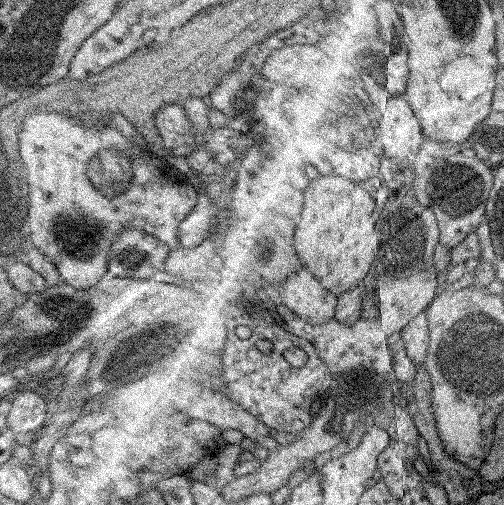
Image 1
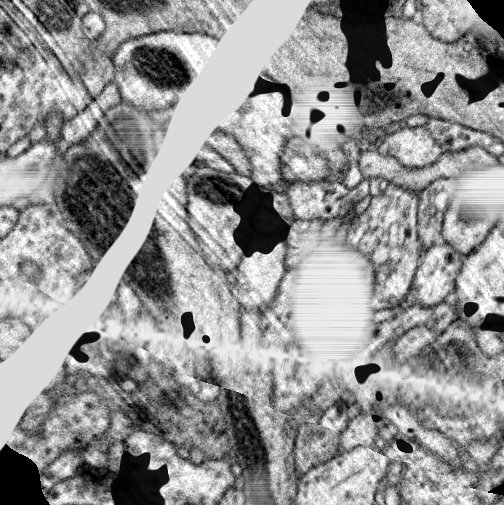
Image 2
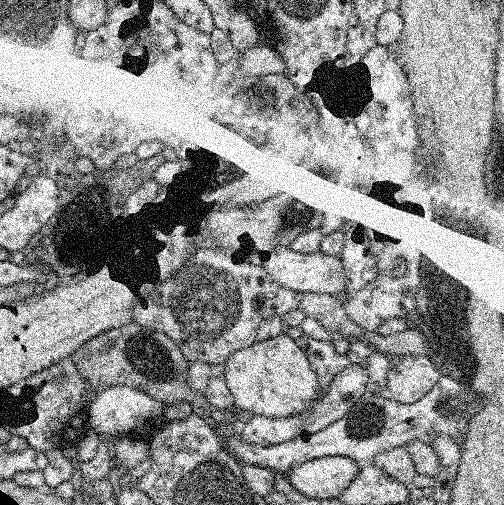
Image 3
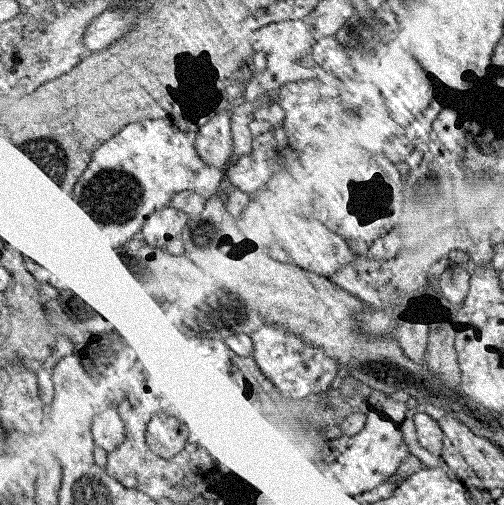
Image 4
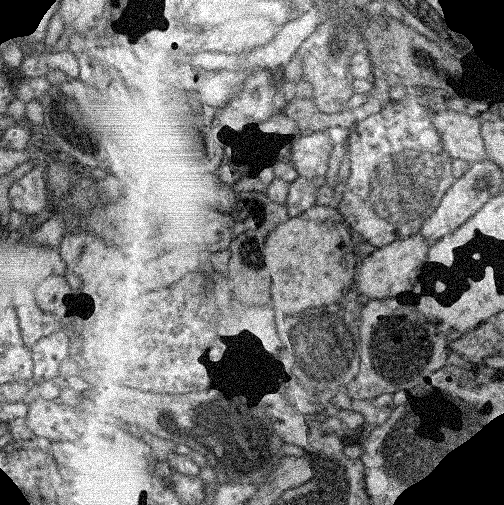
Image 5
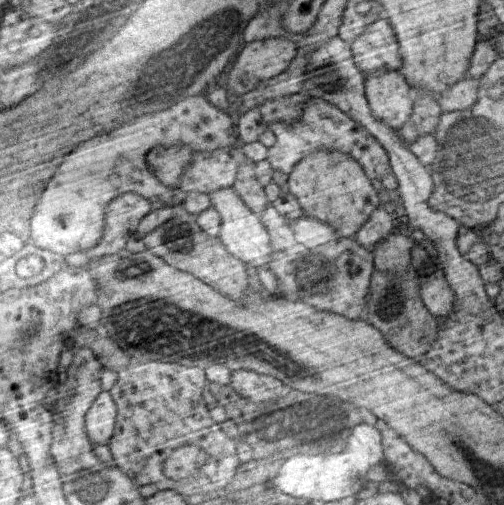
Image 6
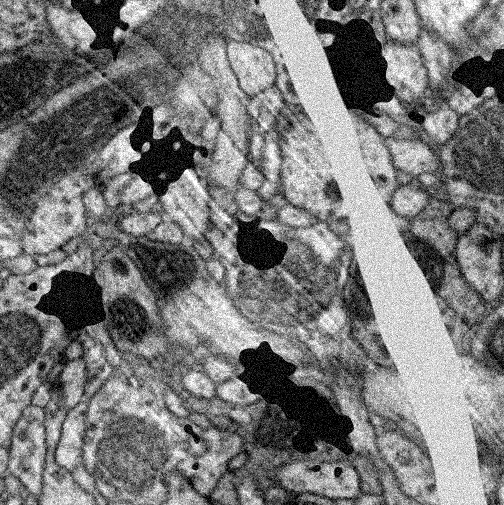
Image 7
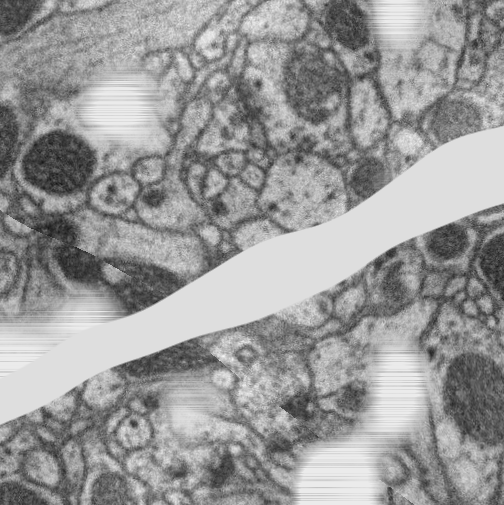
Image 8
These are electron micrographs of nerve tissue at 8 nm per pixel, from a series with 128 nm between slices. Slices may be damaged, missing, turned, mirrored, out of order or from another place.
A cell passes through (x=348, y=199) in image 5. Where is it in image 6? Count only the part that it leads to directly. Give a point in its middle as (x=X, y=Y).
(x=322, y=126)

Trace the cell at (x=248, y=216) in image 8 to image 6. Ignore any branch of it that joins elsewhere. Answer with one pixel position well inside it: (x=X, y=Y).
(x=253, y=194)

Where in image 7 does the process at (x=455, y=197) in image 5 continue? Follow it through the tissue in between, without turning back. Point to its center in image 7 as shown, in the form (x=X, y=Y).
(x=399, y=15)

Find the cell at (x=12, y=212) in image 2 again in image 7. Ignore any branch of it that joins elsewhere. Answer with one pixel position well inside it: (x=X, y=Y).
(x=69, y=453)

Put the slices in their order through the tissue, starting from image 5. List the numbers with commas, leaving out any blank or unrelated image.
5, 1, 8, 4, 2, 6, 3, 7

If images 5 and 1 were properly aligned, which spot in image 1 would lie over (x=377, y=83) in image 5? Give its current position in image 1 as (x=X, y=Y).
(x=219, y=96)

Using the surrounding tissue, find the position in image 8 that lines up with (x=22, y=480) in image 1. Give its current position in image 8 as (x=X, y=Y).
(x=60, y=471)

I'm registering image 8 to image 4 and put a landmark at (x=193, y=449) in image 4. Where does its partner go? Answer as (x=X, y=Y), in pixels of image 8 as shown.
(x=216, y=446)

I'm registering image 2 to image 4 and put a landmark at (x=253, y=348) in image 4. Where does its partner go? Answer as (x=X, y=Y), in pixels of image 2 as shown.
(x=137, y=306)

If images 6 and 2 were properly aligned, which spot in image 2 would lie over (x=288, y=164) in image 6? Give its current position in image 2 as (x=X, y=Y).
(x=350, y=241)

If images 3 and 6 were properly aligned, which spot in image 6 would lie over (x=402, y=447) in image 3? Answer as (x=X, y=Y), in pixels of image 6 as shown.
(x=336, y=31)

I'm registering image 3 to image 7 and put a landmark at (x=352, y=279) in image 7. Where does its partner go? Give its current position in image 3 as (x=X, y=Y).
(x=178, y=352)

